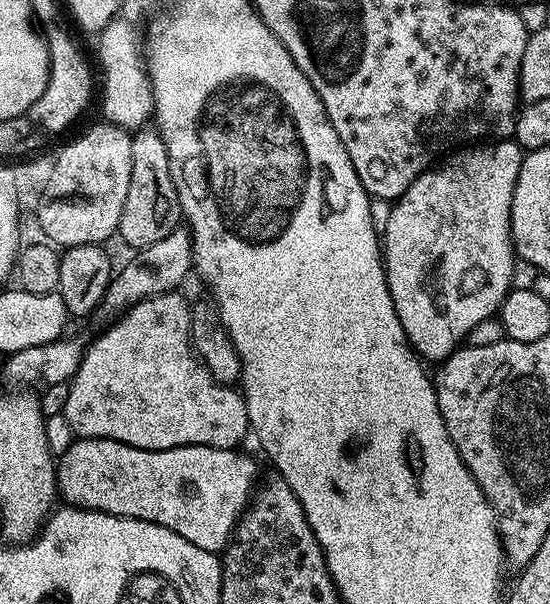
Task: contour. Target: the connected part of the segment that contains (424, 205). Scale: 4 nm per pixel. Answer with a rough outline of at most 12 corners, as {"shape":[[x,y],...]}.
{"shape":[[514,141],[393,200],[386,280],[441,364],[512,290]]}

